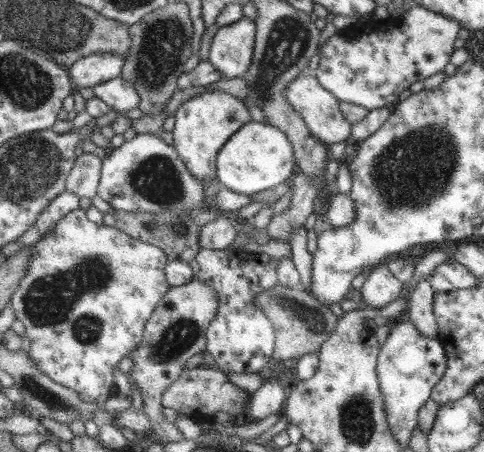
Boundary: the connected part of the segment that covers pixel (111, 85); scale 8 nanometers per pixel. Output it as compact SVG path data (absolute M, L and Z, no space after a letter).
M122 75L98 85L93 85L91 89L96 97L99 97L108 104L108 107L119 113L136 109L140 103L138 93Z

